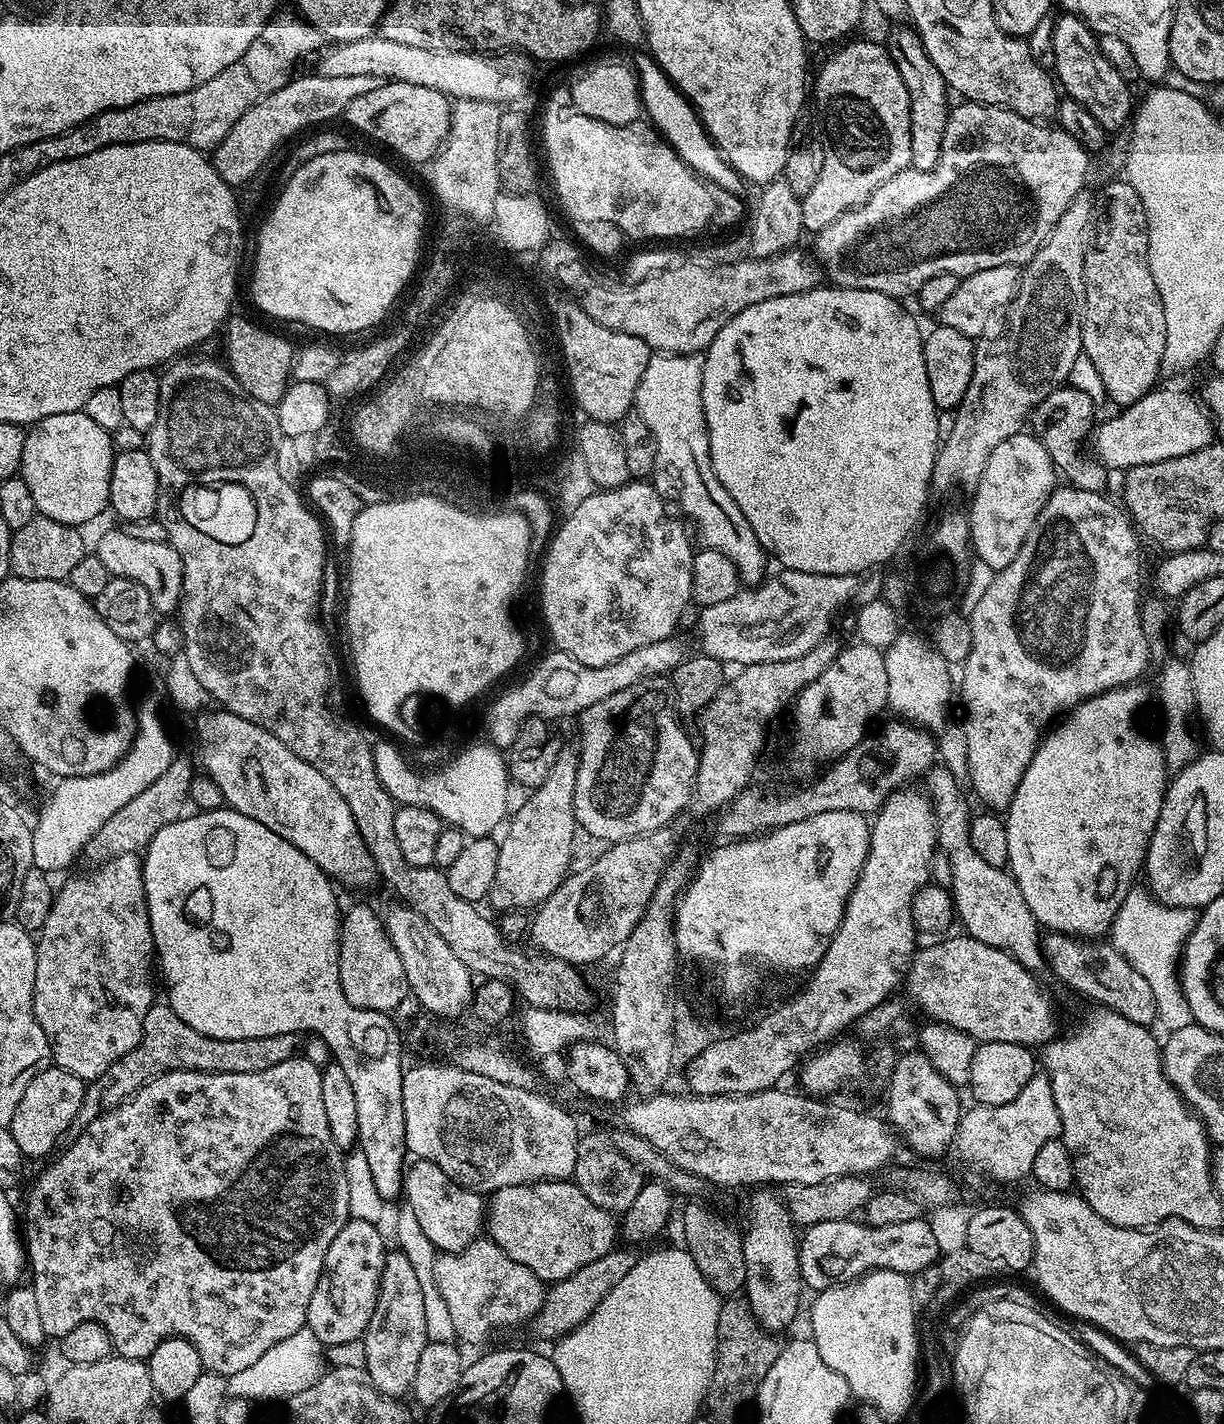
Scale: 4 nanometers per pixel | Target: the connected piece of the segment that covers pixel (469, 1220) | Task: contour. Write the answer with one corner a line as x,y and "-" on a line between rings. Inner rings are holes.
413,1159
404,1174
403,1199
410,1210
418,1217
418,1223
426,1238
436,1247
437,1253
461,1252
475,1240
481,1239
486,1228
486,1200
471,1187
455,1184
453,1177
444,1172
434,1162

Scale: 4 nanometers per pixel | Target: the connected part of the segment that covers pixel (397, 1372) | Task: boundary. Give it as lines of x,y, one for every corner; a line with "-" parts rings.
385,1251
376,1305
362,1339
365,1344
364,1367
368,1369
370,1382
374,1382
384,1396
403,1397
403,1392
407,1393
412,1387
418,1358
430,1341
426,1334
426,1309
422,1307
422,1286
410,1258
406,1258
402,1251

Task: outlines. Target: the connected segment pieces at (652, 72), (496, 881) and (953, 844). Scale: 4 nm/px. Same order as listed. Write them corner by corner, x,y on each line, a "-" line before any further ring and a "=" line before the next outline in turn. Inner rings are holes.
643,55
637,58
634,68
639,79
641,103
647,117
648,114
650,116
649,121
698,176
709,183
722,186
724,190
729,190
731,193
743,195
743,190
746,189
744,178
737,174
732,165
721,155
719,148
712,143
695,108
683,92
665,75
651,55
=
561,747
558,758
554,758
554,766
550,766
550,774
546,774
546,782
531,789
520,809
511,813
503,829
504,837
498,840
496,877
492,879
492,888
486,897
487,903
492,903
497,913
512,908
535,909
569,876
573,867
572,843
578,833
574,782
578,782
579,761
580,753
575,747
=
943,766
933,767
927,773
927,780
926,795
932,801
936,815
936,843
939,851
944,852
950,860
950,895
958,924
978,942
986,942
986,946
994,946
1010,954
1029,972
1039,973
1039,968
1045,967
1041,925
1036,923
1030,906
1026,906
1026,898
1022,898
1022,890
1018,890
1016,879
1004,868
982,862
974,846
970,846
972,816
968,812
968,800
960,789
963,788
961,781
956,780
954,774

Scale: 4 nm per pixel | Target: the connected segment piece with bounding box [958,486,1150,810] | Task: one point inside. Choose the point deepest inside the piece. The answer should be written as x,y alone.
1062,623

